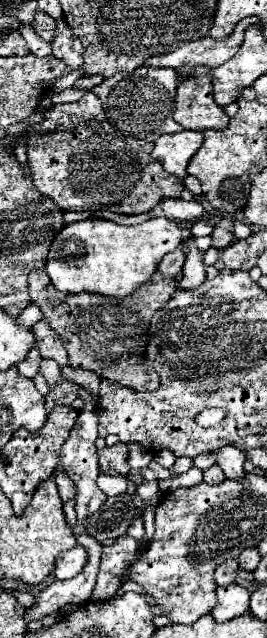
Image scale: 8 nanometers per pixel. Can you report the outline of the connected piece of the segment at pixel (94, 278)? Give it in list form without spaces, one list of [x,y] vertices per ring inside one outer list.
[[[103,218],[73,222],[55,236],[45,270],[53,286],[65,294],[91,292],[125,298],[157,270],[163,254],[173,252],[183,236],[179,222],[169,218],[151,218],[137,226],[121,226]]]

